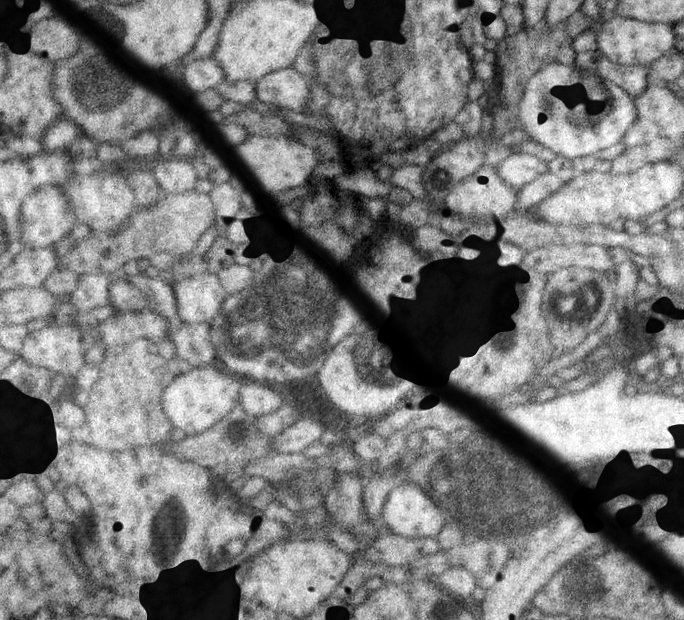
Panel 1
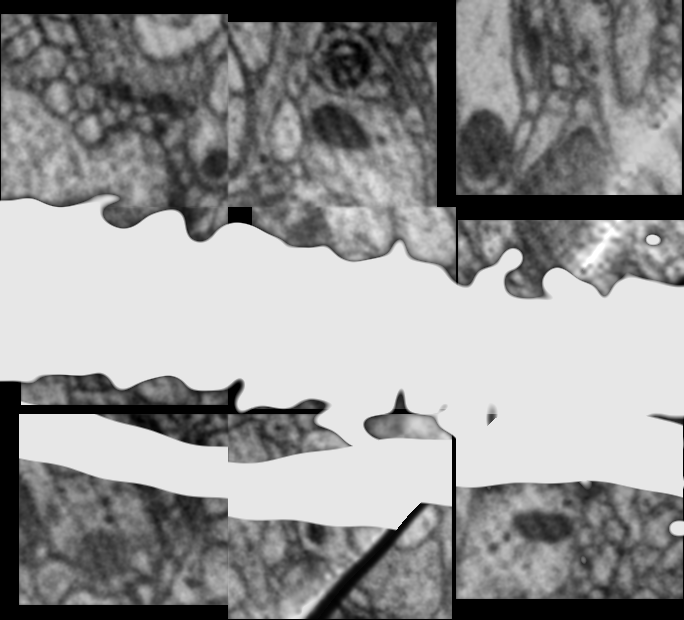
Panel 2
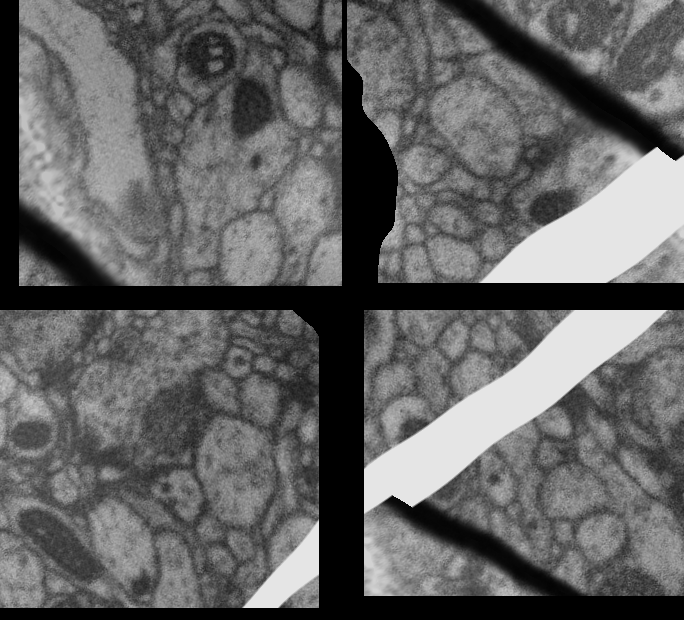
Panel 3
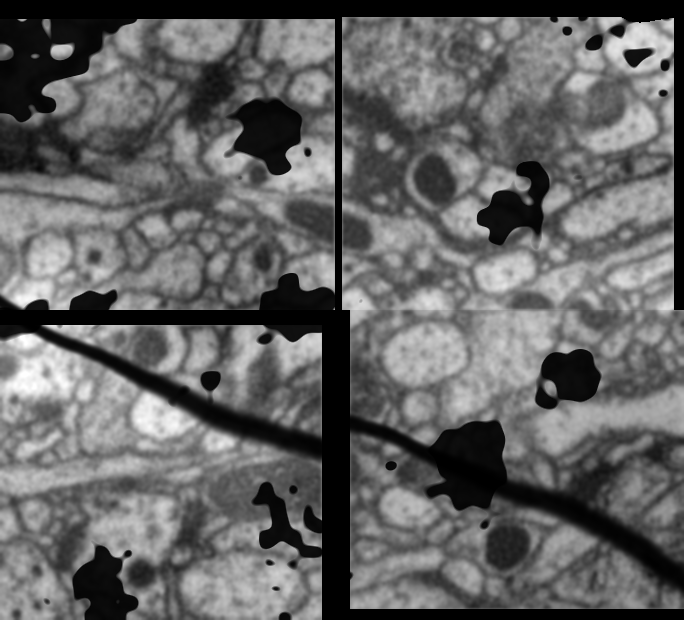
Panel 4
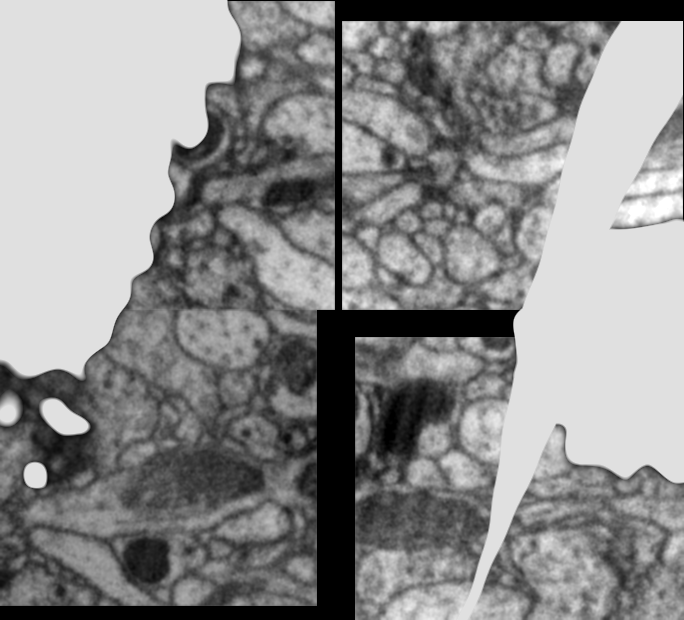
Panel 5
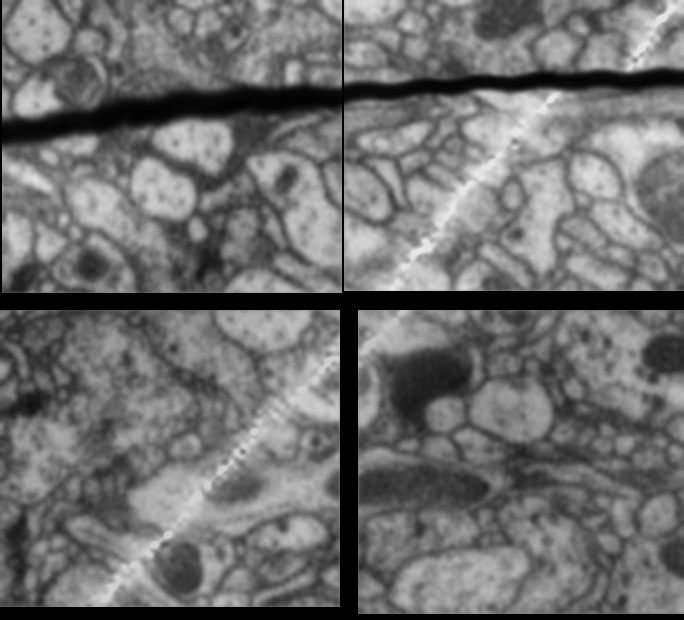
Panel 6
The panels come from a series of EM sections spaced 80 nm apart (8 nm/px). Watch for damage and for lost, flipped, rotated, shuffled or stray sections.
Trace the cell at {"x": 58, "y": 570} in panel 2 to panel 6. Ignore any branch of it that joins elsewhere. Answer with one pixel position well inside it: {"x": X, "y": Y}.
{"x": 597, "y": 64}

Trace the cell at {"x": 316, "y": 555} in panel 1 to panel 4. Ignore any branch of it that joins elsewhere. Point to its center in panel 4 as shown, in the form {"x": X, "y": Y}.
{"x": 253, "y": 588}

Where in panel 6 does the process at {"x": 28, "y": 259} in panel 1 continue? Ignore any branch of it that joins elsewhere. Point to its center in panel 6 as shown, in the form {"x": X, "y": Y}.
{"x": 611, "y": 218}

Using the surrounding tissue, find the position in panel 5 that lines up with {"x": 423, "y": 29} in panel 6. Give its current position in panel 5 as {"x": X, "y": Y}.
{"x": 388, "y": 51}

